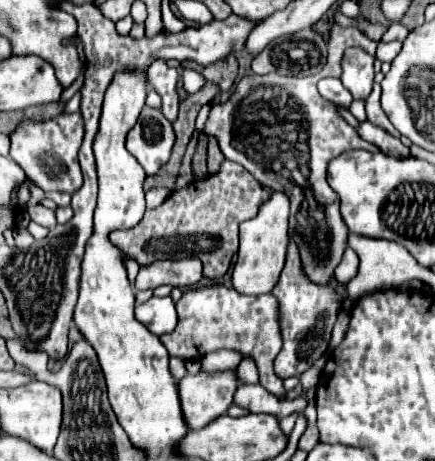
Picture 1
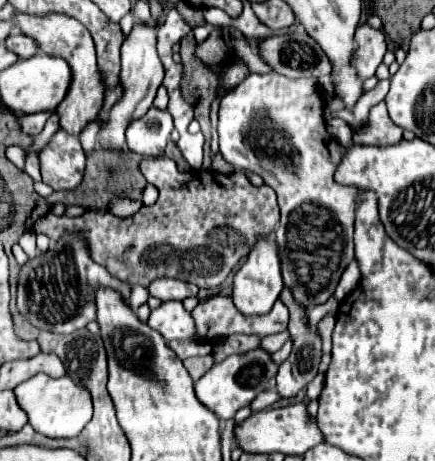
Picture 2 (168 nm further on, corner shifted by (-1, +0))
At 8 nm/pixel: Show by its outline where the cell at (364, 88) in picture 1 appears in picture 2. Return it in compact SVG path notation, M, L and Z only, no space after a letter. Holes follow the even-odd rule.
M363 23L357 27L355 41L359 47L357 47L357 53L353 55L353 65L361 79L373 77L387 51L385 35L383 31L373 29L369 23Z

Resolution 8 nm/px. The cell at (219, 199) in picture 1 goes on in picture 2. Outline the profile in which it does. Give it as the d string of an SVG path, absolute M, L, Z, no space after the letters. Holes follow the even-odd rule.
M163 155L159 159L141 159L139 169L145 175L145 179L159 189L159 199L153 205L141 205L141 209L135 215L129 215L127 219L119 219L113 213L93 213L93 211L77 219L55 217L53 213L47 213L35 221L33 231L47 235L51 241L59 239L59 235L67 235L67 231L79 231L79 235L87 239L91 259L95 259L95 263L99 263L111 275L129 285L149 287L149 283L155 279L173 277L193 283L199 289L213 289L227 279L233 267L237 267L239 261L249 255L251 247L259 239L265 239L277 227L279 207L275 191L267 185L261 187L251 185L249 179L239 171L229 175L203 169L183 173L177 169L173 159Z

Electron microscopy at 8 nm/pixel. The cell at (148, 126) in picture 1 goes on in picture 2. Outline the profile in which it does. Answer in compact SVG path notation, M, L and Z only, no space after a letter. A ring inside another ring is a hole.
M151 107L143 117L129 123L127 145L131 151L143 157L159 157L165 151L171 131L173 131L173 119L169 111Z

